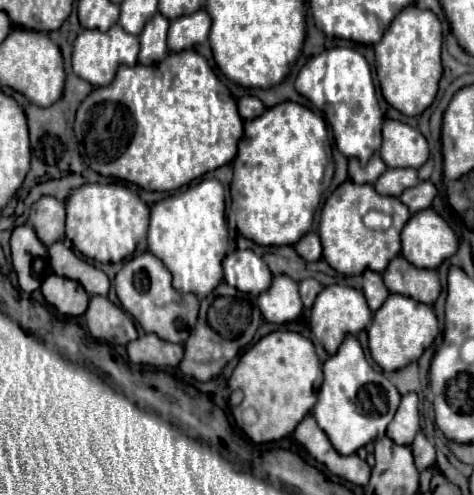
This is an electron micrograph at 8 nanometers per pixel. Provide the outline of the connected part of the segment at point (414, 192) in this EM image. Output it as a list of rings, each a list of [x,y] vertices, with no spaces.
[[[420,181],[416,187],[410,187],[400,195],[400,201],[410,209],[414,215],[416,211],[422,211],[424,207],[432,205],[432,199],[436,195],[436,187],[432,181]]]

